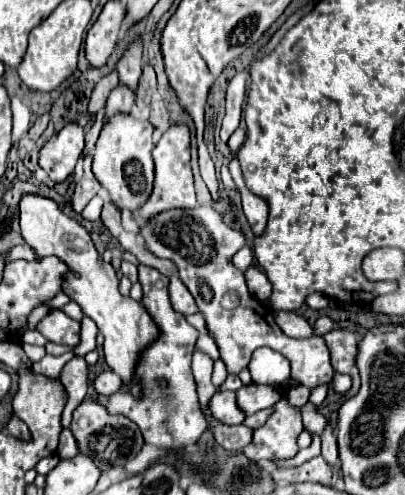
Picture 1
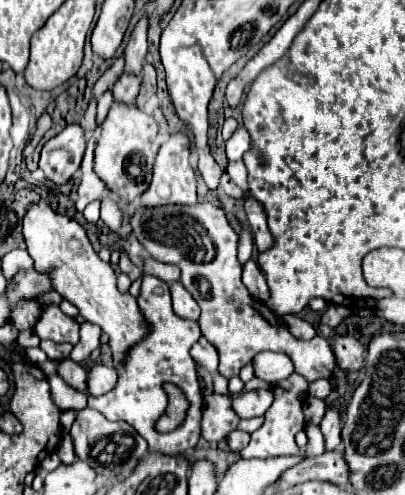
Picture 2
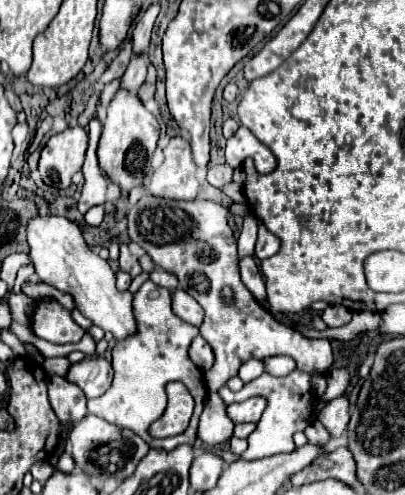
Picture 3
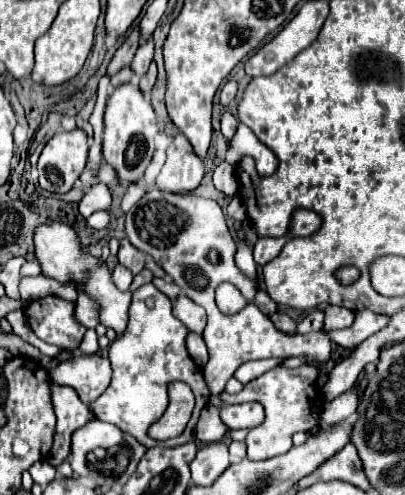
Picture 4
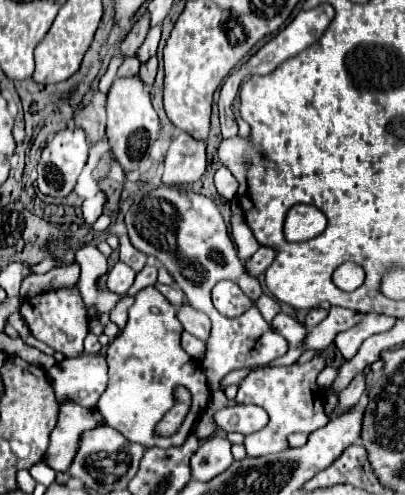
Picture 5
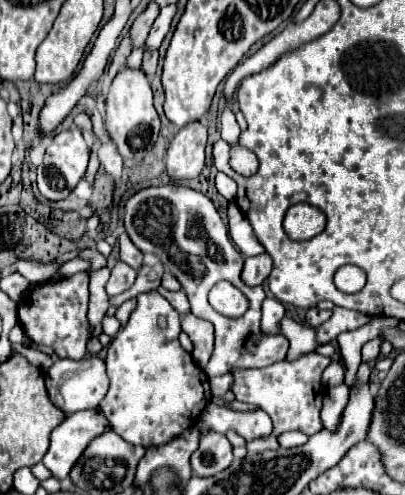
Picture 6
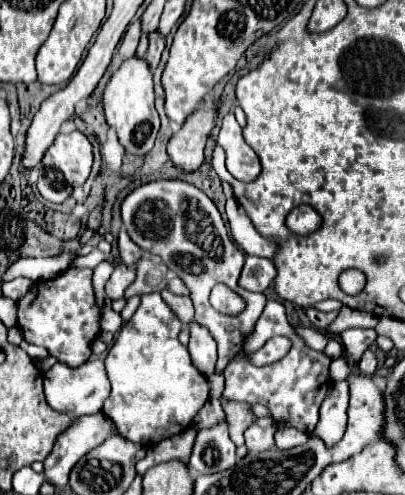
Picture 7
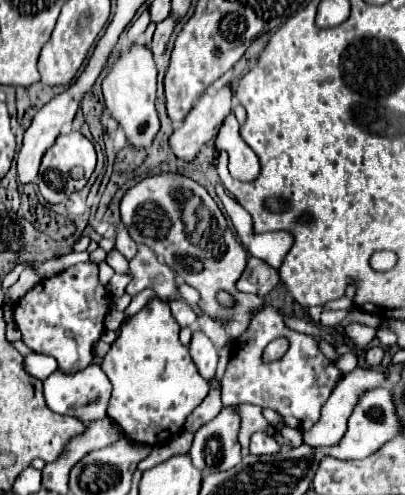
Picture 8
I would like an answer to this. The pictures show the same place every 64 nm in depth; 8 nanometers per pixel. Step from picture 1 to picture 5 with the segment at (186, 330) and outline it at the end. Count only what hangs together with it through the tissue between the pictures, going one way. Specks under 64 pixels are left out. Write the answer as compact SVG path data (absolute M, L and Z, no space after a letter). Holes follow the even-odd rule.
M152 286L140 290L134 300L126 328L108 344L110 382L96 406L104 416L104 422L116 428L126 440L142 444L144 448L180 446L192 432L200 412L208 406L210 388L200 362L196 360L194 364L192 356L188 356L180 346L182 326L178 324L176 308ZM180 386L192 394L192 418L184 418L182 426L172 436L158 436L154 434L154 428L176 404L174 392Z

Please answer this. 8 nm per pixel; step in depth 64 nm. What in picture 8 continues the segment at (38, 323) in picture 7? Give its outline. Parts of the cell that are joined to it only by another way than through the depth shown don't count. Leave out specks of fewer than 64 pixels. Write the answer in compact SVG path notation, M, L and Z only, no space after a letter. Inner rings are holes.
M76 264L64 272L58 272L40 280L24 298L20 298L14 304L14 322L18 330L22 332L22 342L34 354L46 354L56 358L60 372L80 372L80 368L86 368L94 360L92 346L104 334L104 318L110 312L110 308L112 308L112 300L106 292L106 286L98 280L98 266Z

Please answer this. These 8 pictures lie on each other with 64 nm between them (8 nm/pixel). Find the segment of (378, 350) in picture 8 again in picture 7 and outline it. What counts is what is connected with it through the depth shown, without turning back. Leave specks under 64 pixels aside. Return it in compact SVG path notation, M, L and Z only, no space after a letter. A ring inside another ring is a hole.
M366 350L366 354L364 354L364 356L362 356L362 360L358 362L358 368L360 368L360 372L362 372L364 376L374 374L374 372L376 372L376 368L378 368L378 356L376 356L376 352Z

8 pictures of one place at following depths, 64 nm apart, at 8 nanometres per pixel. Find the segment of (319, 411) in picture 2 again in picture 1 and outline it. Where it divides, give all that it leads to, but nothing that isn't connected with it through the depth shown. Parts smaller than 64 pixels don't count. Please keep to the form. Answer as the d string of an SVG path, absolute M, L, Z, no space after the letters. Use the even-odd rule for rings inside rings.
M307 402L301 408L302 421L305 430L310 433L322 435L322 432L327 424L325 417L318 411L312 403Z

